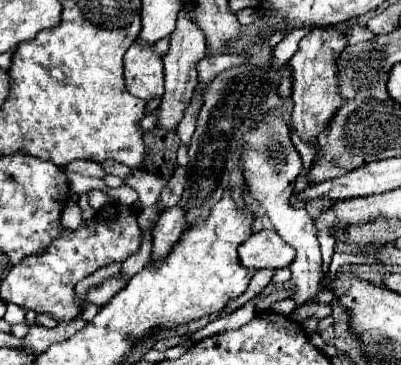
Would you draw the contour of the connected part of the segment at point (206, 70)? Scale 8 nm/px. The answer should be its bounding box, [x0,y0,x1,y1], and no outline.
[197,53,241,89]

